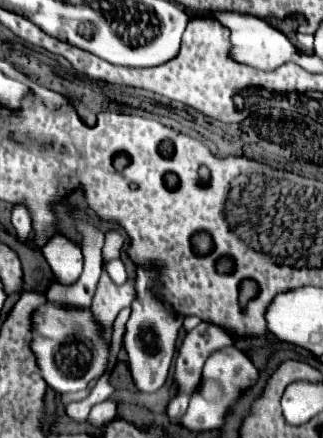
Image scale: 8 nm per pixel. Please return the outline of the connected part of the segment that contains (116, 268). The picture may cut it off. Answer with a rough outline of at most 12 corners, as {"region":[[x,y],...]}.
{"region":[[111,259],[105,263],[115,285],[127,281],[127,273],[121,259]]}

